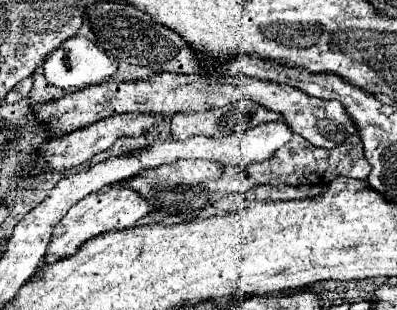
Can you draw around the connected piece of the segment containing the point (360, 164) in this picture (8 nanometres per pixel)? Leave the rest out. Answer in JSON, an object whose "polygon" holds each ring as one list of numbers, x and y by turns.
{"polygon":[[294,134,294,138,280,150,276,150,272,158,268,158,266,162,260,162,260,164,252,164,252,186,258,186,258,184,272,184,272,186,310,184,310,186,314,186,314,184,328,184,338,176,366,180,368,172,370,172,370,164,364,158,362,140,358,136,350,136,342,146,324,150,324,148,310,146,310,142,306,142,298,134]]}

